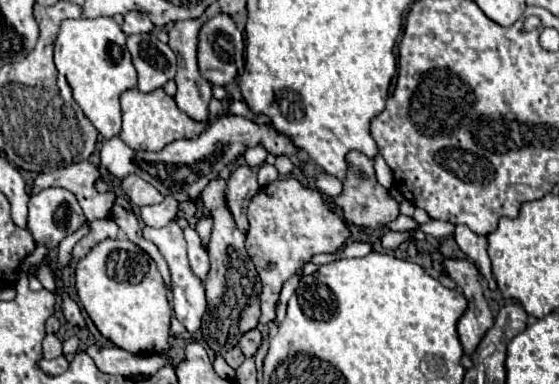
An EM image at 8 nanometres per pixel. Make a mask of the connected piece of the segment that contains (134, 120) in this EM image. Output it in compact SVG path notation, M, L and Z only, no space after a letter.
M130 88L120 96L122 104L122 130L120 138L134 150L148 150L148 152L158 152L166 144L180 140L180 138L198 138L208 128L208 122L198 122L192 120L186 112L182 112L172 96L168 96L162 88L154 92L140 92L138 88Z

